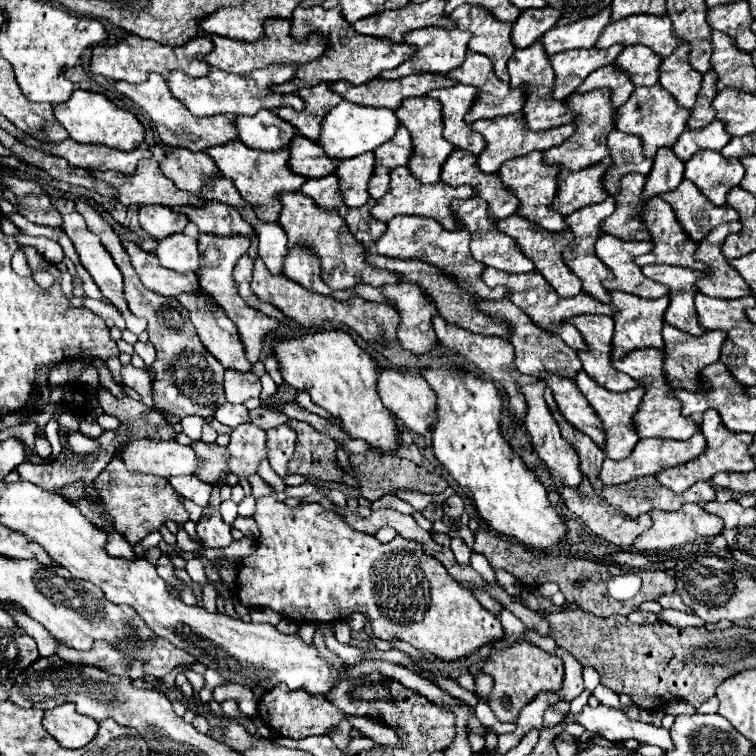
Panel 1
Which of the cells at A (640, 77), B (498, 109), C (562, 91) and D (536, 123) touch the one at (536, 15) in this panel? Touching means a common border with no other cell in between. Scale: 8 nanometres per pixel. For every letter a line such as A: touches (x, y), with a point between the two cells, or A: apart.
A: apart
B: apart
C: apart
D: touches (529, 45)

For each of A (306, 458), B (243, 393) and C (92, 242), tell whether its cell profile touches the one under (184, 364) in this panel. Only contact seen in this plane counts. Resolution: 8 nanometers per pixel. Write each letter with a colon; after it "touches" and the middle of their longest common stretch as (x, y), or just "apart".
A: apart
B: touches (223, 385)
C: touches (94, 233)

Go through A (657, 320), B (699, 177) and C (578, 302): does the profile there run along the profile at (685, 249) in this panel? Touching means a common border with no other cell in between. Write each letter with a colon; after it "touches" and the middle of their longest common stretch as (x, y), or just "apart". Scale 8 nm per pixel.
A: apart
B: apart
C: apart

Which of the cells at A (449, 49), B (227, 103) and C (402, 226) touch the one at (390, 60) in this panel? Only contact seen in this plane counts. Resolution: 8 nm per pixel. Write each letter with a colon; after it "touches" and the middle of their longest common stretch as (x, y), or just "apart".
A: touches (405, 61)
B: touches (283, 83)
C: apart

